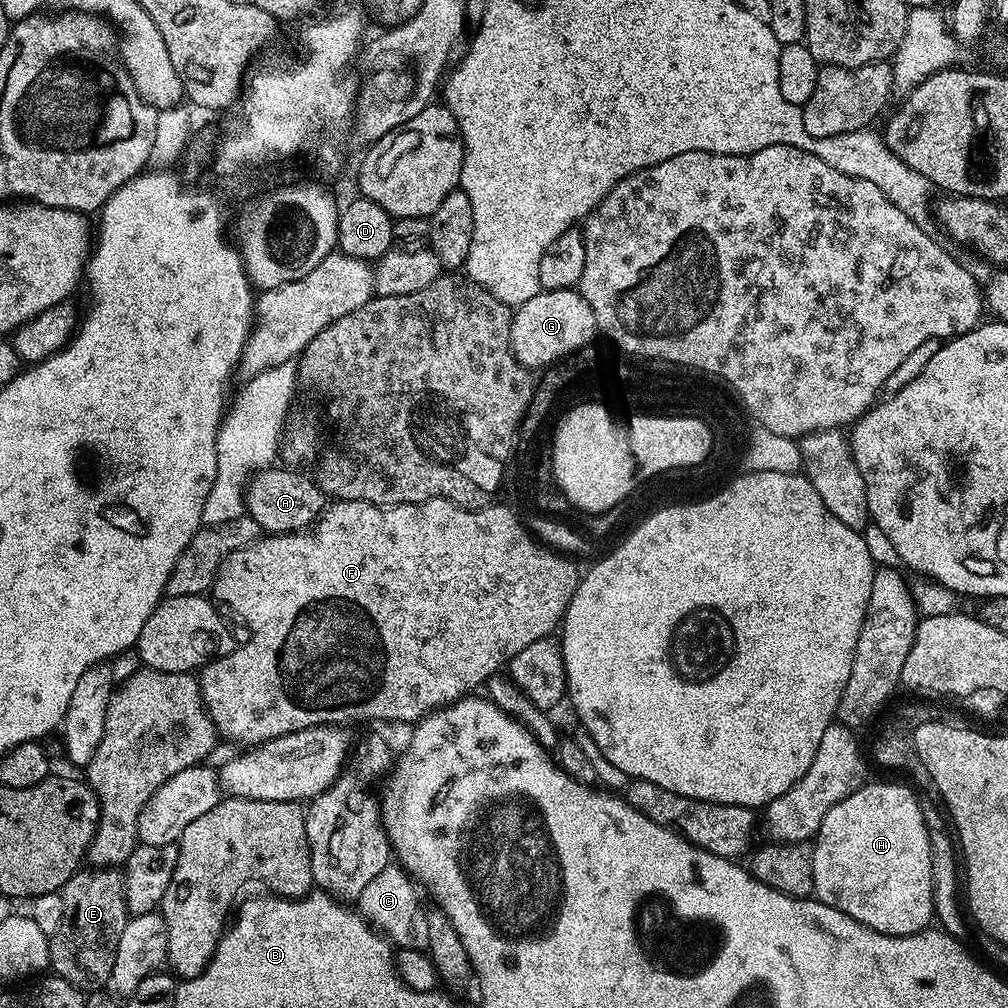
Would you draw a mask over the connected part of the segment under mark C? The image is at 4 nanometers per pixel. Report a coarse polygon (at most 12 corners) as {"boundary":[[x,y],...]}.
{"boundary":[[390,862],[358,911],[397,949],[427,949],[417,885]]}

